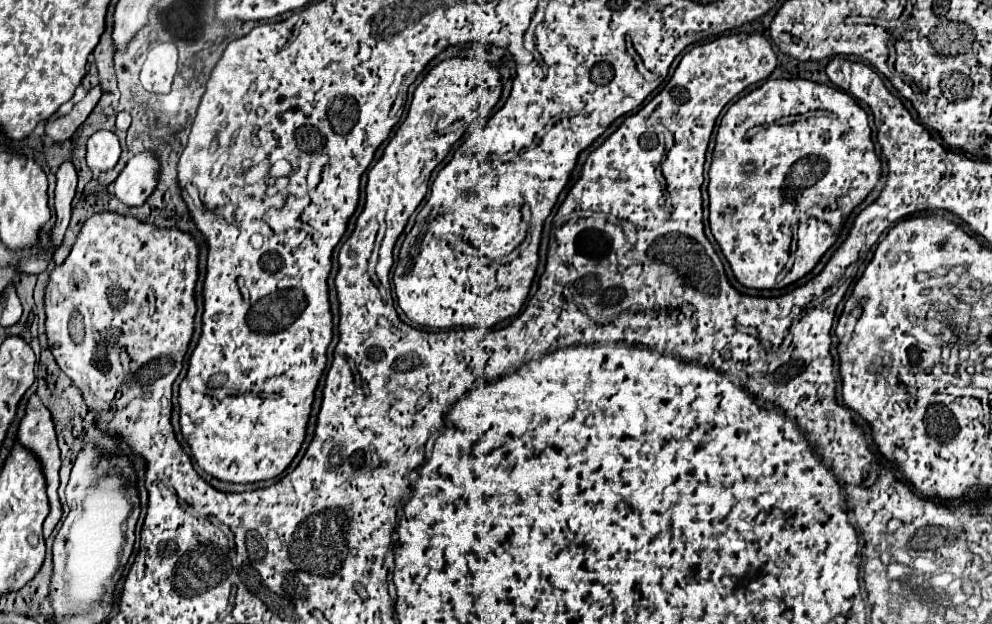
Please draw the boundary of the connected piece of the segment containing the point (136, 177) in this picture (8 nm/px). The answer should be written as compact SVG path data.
M155 154L133 156L113 182L113 194L127 206L141 206L157 186L159 162Z

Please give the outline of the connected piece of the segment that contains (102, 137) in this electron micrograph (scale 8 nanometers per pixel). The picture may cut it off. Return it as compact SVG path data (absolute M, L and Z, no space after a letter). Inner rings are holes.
M99 130L87 140L87 166L97 174L111 170L121 154L119 140L113 132Z

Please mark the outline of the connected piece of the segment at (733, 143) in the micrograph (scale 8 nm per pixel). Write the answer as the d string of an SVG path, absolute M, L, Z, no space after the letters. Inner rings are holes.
M765 80L759 88L739 98L723 116L715 136L709 170L709 226L719 242L735 278L757 290L785 288L809 274L831 246L831 226L815 218L815 232L801 238L795 258L791 254L793 228L813 206L853 210L875 188L881 162L873 150L867 112L843 90L811 80Z

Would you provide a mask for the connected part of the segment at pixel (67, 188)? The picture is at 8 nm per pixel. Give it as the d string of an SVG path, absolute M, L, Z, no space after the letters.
M63 162L57 170L57 188L55 188L55 214L57 224L53 228L53 246L57 248L63 240L63 234L67 230L69 218L71 218L71 200L75 198L77 188L77 170L73 162Z

